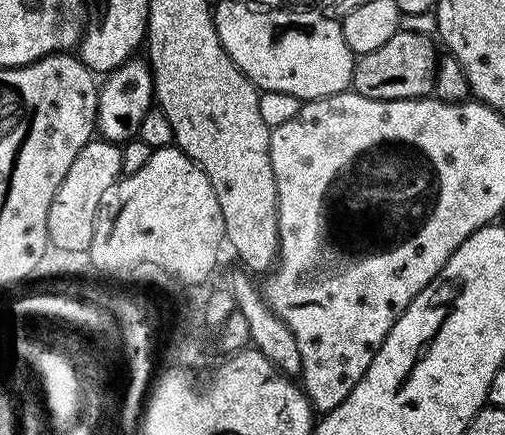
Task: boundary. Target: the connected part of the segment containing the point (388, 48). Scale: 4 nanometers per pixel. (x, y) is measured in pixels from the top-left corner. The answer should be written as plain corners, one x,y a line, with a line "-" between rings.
401,29
378,49
359,56
352,64
351,90
362,97
398,101
399,99
423,99
433,94
436,86
437,44
420,31

